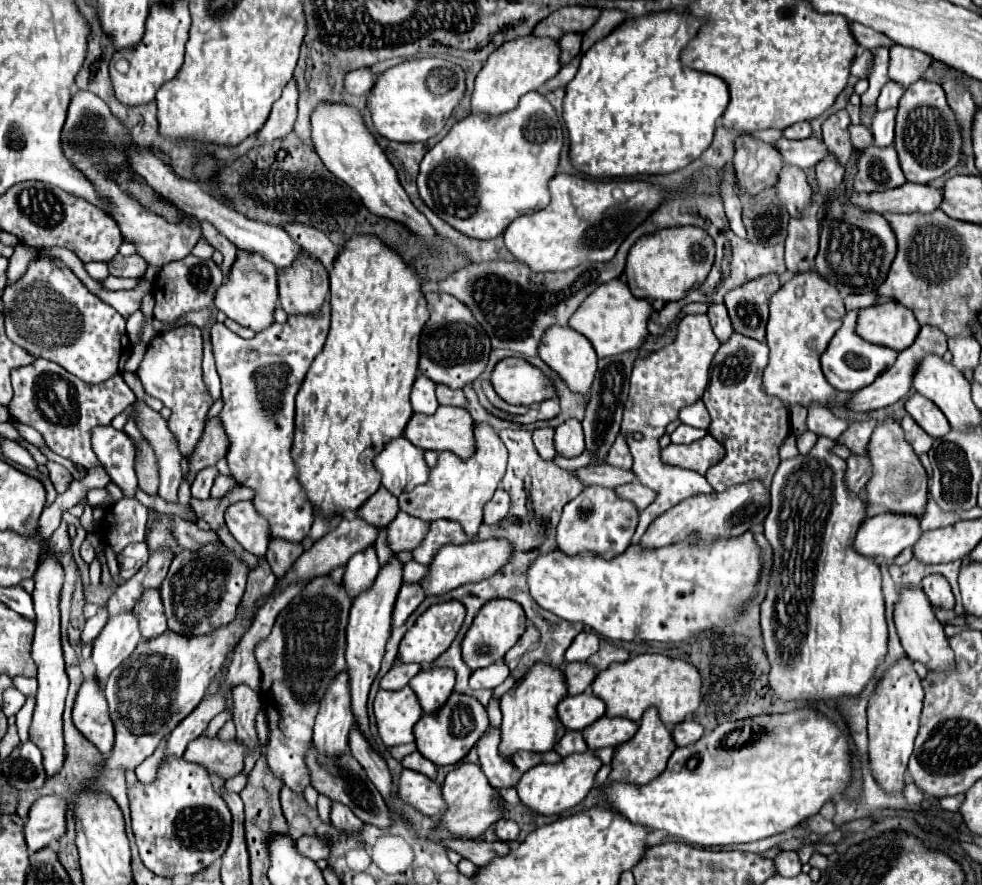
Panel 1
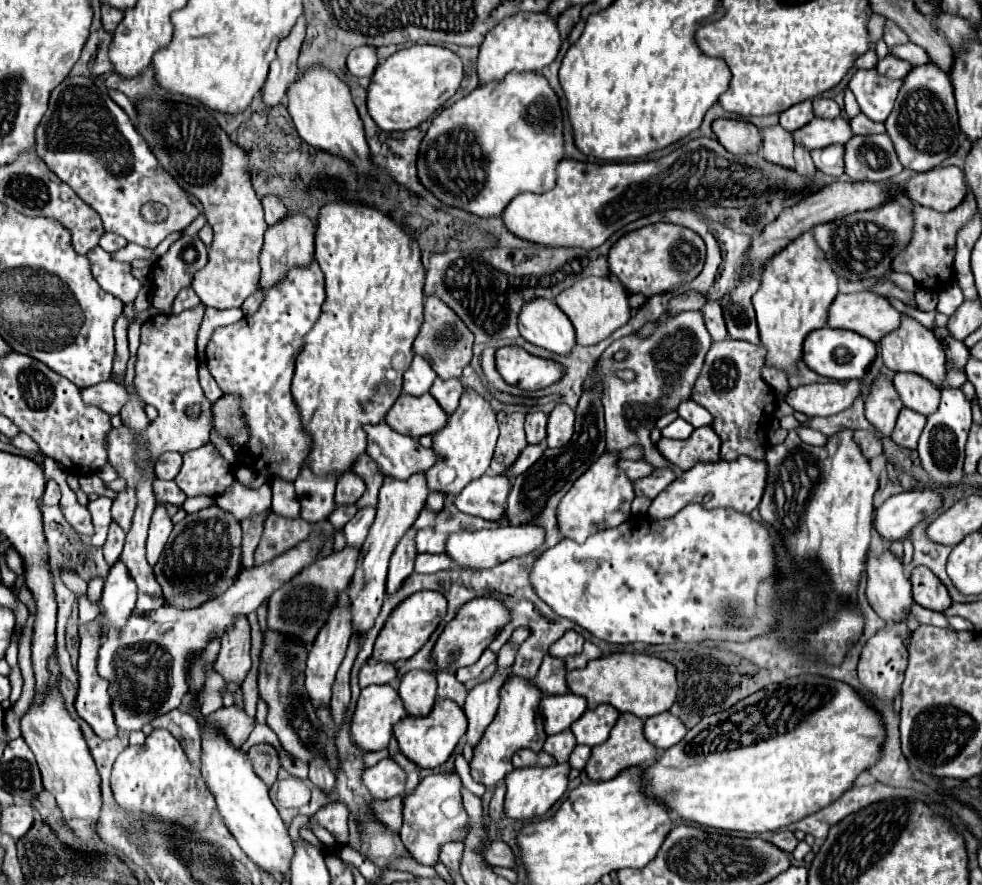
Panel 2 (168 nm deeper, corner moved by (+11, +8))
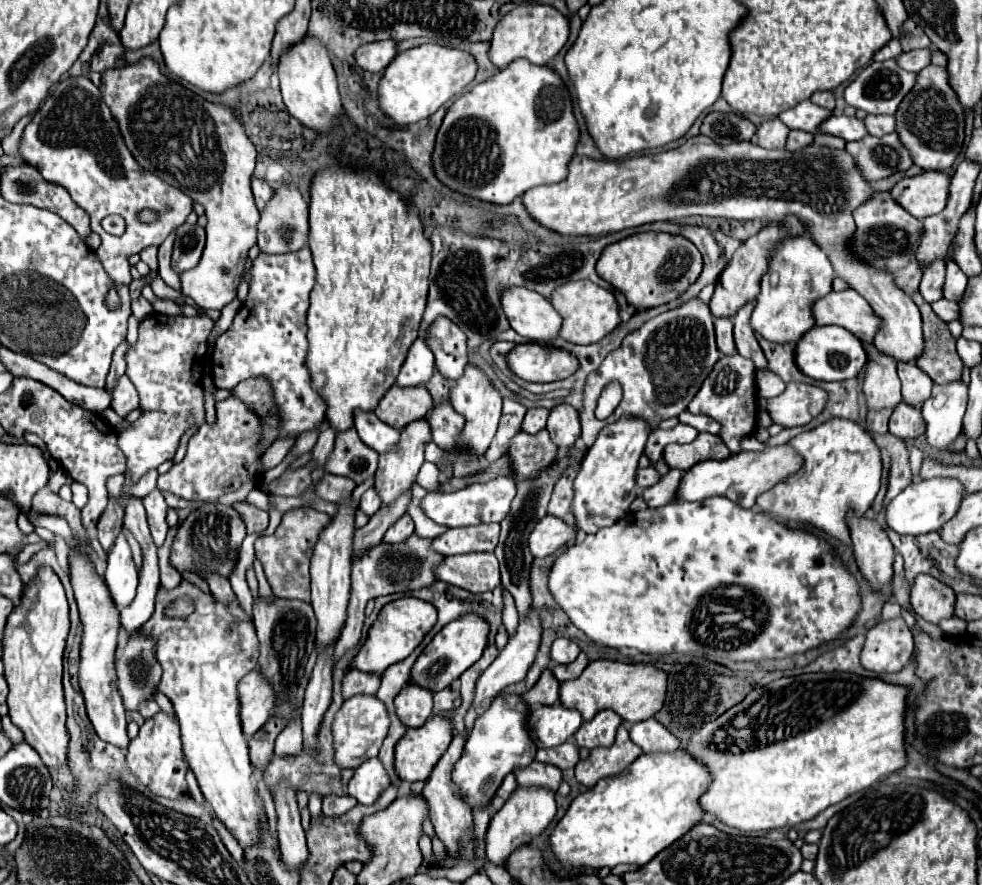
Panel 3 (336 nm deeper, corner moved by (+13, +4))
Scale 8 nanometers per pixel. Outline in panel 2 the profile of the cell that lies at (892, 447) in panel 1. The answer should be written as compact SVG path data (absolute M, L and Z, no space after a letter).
M880 375L866 397L866 419L870 425L886 439L892 437L892 429L896 427L898 413L902 409L900 397L896 395L896 389L892 387L892 381L884 375Z

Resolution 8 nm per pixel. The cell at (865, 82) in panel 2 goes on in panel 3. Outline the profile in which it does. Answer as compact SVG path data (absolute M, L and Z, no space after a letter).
M896 59L890 61L882 61L882 63L870 63L868 67L862 69L862 73L846 87L844 91L844 99L848 105L856 107L856 109L864 109L866 113L874 113L874 115L894 115L900 101L910 93L910 89L916 83L916 73L904 71Z

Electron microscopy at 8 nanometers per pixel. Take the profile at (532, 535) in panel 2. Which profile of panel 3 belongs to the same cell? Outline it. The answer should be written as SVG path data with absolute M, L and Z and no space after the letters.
M546 515L540 519L530 535L530 551L534 557L546 557L564 547L566 543L572 543L578 535L576 527L566 525L562 519L554 515Z

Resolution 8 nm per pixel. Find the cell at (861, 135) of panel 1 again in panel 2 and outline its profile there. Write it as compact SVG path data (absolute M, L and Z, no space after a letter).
M856 115L850 119L850 127L854 135L872 135L872 133L884 133L884 123L872 123L866 115Z

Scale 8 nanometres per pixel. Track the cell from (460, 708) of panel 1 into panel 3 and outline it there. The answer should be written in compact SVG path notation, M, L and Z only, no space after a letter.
M438 715L430 717L428 723L418 729L408 729L406 735L396 743L396 775L408 783L426 781L434 769L434 763L438 763L450 745L452 735L454 727Z

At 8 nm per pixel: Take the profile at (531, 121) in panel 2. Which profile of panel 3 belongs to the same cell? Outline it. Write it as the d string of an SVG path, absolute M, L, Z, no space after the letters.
M518 59L484 83L478 83L472 91L460 95L448 109L432 155L434 173L454 191L506 205L532 187L560 183L568 175L568 163L576 151L578 139L580 129L574 117L572 95L562 77L546 65L540 67L528 59Z

